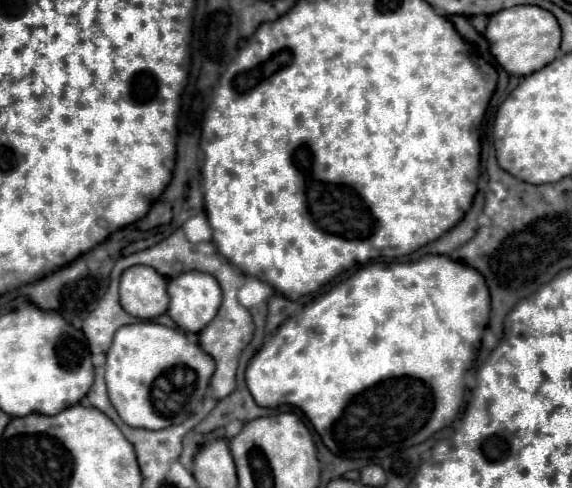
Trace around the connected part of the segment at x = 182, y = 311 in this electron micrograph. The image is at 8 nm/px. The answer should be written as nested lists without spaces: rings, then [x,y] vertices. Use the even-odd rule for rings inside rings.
[[[201,271],[181,273],[167,285],[171,297],[167,315],[187,333],[199,333],[221,305],[221,289],[213,275]]]

